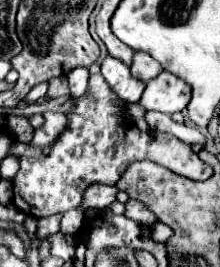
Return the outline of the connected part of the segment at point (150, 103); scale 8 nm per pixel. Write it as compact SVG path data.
M162 71L156 79L146 83L146 89L140 97L140 105L148 111L160 113L176 113L182 111L190 101L190 85L184 83L180 77Z

